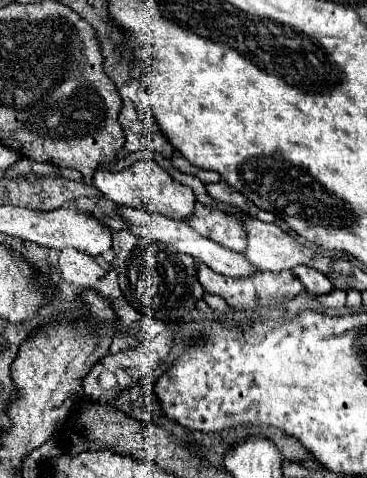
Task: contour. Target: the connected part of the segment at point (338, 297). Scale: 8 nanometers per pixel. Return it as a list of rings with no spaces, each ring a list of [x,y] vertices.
[[[334,289],[329,294],[317,296],[317,300],[324,308],[341,308],[346,303],[346,291]]]

